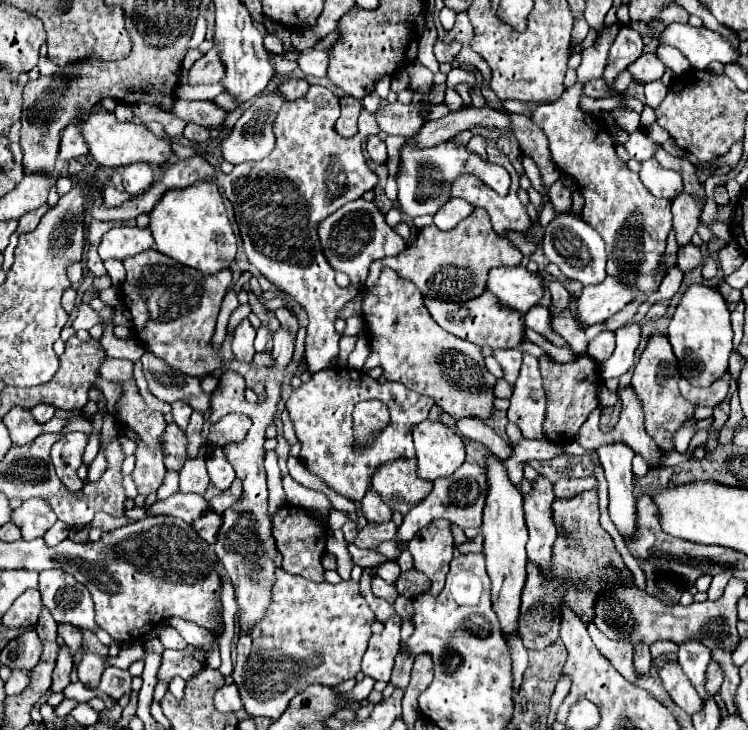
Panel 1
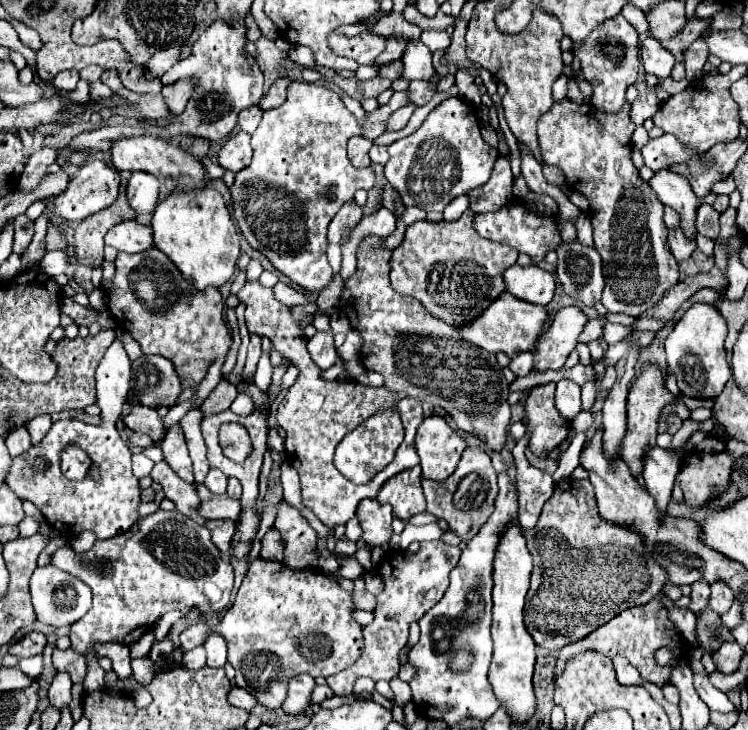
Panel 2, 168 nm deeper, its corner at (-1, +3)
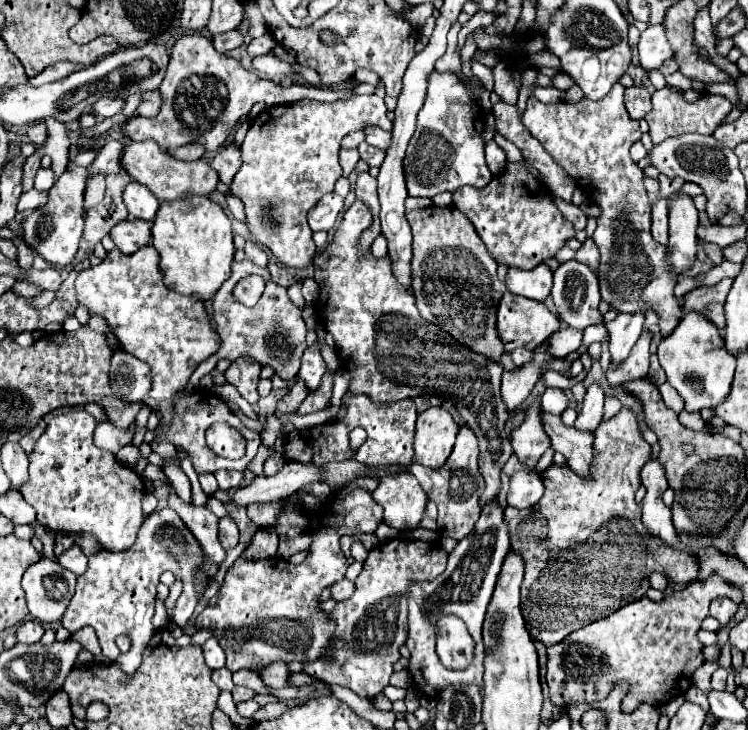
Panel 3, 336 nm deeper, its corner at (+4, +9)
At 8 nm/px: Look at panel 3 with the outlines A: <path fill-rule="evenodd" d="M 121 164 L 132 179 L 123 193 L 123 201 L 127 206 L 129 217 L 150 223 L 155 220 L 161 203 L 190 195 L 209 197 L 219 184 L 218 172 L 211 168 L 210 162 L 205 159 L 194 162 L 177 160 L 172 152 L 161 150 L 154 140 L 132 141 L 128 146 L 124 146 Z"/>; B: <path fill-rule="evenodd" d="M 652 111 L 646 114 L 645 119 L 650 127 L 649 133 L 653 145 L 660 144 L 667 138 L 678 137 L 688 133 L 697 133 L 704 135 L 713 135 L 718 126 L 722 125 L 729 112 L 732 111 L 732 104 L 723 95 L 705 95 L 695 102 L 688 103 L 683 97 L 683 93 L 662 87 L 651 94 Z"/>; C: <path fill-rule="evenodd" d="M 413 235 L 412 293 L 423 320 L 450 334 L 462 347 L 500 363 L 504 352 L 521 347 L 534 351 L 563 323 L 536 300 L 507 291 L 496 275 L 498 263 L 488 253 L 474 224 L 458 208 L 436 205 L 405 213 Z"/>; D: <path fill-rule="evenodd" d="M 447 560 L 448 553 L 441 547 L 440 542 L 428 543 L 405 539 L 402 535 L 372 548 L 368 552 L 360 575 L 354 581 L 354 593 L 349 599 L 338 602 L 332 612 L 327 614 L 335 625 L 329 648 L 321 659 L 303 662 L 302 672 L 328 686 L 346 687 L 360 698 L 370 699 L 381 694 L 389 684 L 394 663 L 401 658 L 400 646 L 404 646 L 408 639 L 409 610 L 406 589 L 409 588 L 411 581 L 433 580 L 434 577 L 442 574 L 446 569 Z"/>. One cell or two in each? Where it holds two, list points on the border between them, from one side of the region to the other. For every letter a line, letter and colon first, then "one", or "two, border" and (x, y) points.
A: two, border (132, 180), (142, 183), (161, 202)
B: one
C: two, border (506, 290), (500, 298), (496, 312), (496, 331), (505, 351)
D: one

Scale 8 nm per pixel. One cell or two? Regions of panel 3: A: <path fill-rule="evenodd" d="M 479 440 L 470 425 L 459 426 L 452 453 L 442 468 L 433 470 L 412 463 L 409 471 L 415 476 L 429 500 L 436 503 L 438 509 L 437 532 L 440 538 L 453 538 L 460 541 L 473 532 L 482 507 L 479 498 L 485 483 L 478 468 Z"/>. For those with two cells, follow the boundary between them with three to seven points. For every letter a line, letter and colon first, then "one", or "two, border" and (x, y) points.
A: one

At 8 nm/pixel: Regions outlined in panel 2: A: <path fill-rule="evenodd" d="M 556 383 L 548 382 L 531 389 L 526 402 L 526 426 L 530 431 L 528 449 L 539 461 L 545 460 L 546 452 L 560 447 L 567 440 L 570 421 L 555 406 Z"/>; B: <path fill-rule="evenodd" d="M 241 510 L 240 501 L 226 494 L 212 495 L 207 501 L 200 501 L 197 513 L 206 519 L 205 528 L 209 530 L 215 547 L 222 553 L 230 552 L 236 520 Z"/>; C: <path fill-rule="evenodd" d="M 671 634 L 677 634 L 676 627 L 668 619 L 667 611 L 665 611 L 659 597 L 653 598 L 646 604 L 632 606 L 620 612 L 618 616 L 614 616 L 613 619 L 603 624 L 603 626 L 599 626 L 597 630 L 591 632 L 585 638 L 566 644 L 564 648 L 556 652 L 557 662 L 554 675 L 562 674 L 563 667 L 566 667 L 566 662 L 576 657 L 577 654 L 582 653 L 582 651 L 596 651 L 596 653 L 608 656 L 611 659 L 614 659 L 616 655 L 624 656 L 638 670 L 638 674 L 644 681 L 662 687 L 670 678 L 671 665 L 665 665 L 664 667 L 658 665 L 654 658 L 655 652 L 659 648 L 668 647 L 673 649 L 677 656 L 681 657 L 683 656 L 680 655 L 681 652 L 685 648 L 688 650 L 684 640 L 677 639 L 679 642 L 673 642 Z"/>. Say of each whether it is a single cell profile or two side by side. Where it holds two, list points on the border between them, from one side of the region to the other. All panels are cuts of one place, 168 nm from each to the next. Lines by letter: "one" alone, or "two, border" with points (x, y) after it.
A: one
B: two, border (206, 520), (211, 518), (230, 518), (235, 521)
C: one

